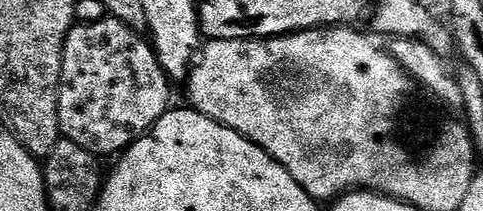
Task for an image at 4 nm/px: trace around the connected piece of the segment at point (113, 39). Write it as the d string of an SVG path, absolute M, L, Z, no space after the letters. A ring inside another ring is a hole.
M107 17L98 23L77 23L69 31L63 49L61 84L57 86L57 112L61 134L75 141L92 155L116 156L130 147L153 128L153 124L170 110L169 86L171 80L159 65L157 55L148 42L140 39L138 32L126 23Z

